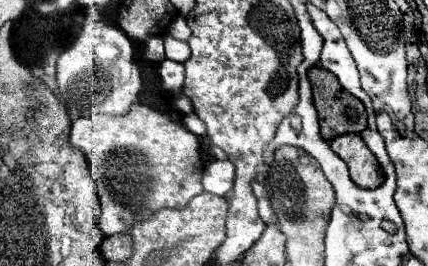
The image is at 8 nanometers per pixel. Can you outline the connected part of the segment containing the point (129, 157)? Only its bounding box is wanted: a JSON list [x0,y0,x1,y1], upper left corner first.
[71,104,203,236]

